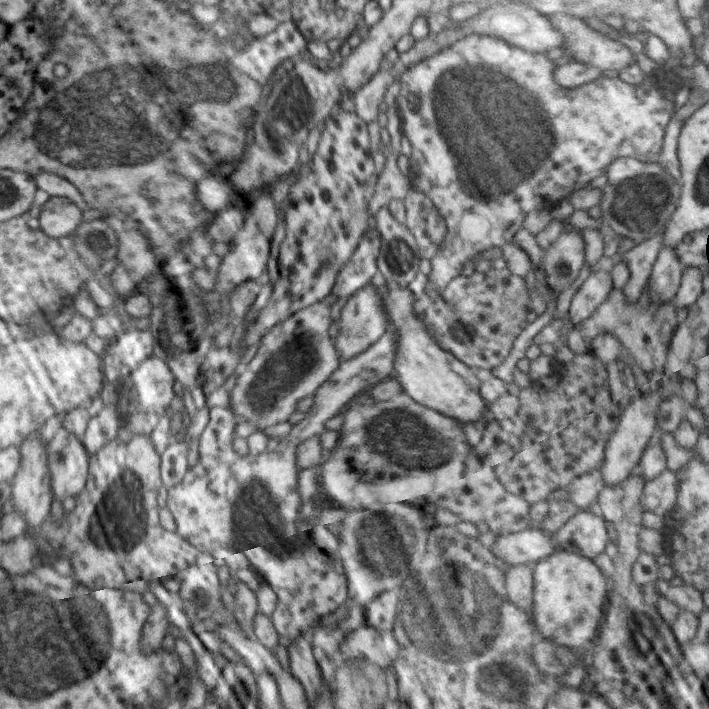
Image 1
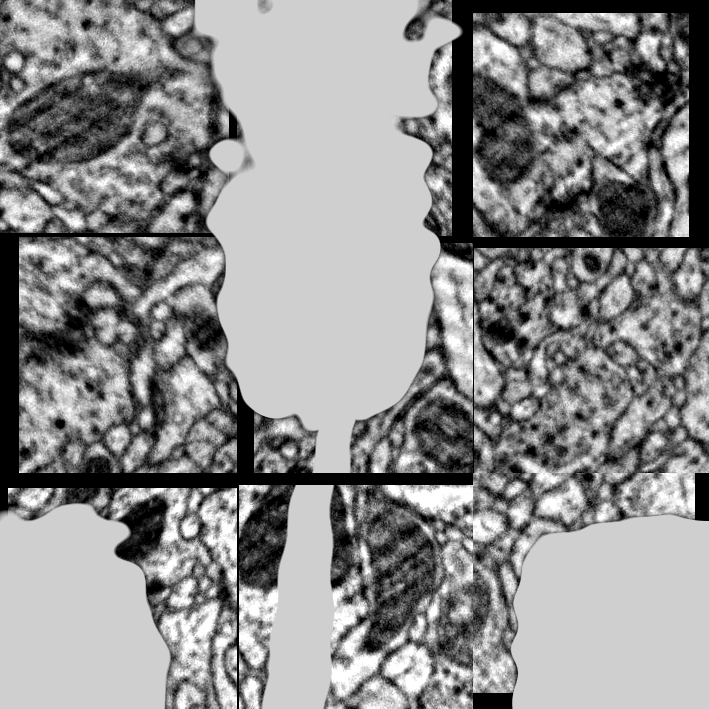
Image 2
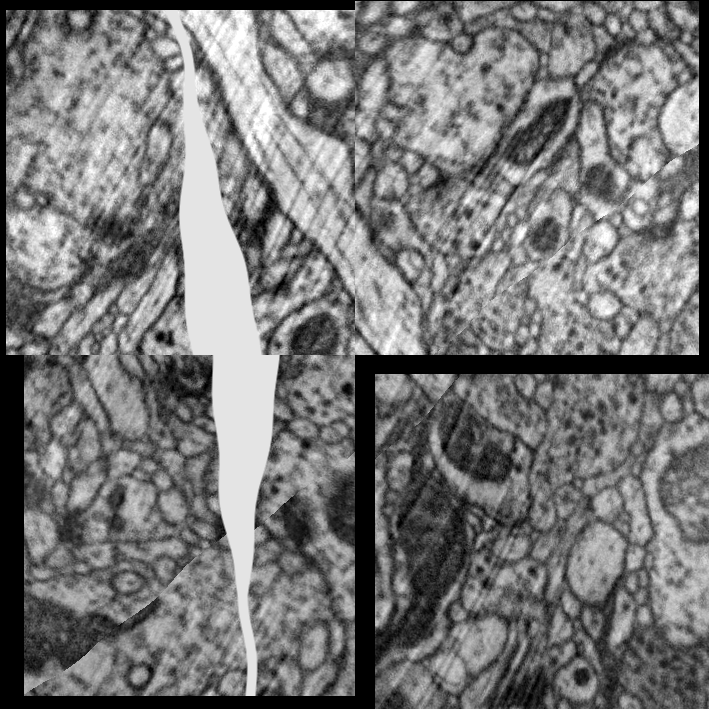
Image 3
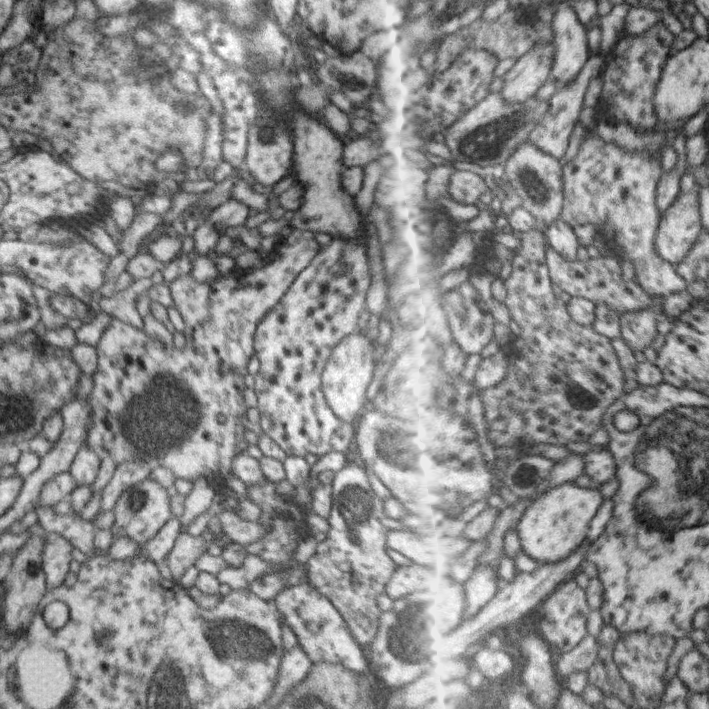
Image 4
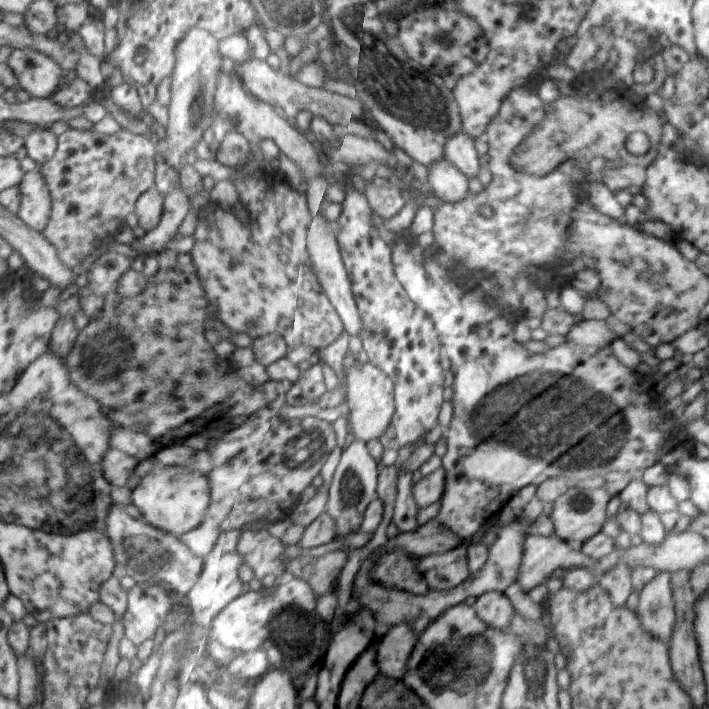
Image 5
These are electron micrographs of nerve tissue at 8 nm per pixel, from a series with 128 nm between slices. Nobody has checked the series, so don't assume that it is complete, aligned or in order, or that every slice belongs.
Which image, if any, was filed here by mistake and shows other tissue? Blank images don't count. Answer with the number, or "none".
none

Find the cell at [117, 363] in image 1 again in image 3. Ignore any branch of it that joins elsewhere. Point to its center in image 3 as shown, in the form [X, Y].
[163, 289]

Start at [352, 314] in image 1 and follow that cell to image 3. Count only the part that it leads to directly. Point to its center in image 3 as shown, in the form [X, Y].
[390, 382]

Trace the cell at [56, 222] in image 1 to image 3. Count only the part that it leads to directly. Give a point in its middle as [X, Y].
[47, 249]

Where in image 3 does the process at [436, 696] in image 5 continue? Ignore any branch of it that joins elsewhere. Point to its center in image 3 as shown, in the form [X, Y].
[43, 652]

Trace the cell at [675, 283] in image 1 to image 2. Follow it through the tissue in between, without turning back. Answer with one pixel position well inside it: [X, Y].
[688, 281]

